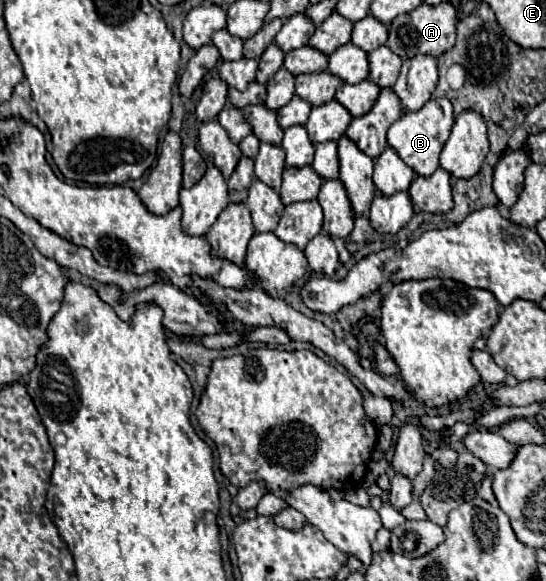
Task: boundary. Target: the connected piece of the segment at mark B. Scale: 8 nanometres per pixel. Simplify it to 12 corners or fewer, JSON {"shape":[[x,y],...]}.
{"shape":[[449,99],[403,113],[387,143],[431,175],[453,127]]}

